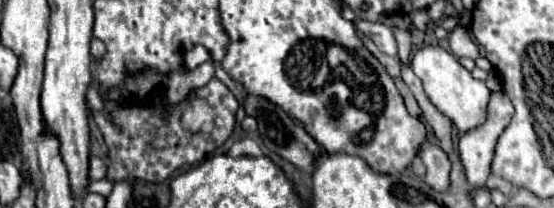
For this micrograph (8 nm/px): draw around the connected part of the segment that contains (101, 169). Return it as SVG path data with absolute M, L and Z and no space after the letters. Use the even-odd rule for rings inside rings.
M89 158L89 180L101 180L107 174L107 162L101 158Z

